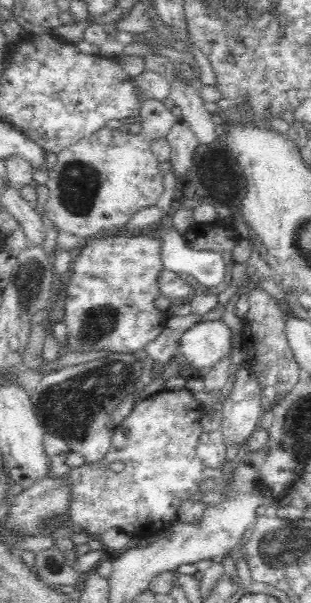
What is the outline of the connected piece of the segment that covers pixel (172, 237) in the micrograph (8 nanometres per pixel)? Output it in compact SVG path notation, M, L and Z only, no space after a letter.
M157 224L158 232L164 237L161 259L166 270L177 274L191 274L203 290L220 285L225 276L223 255L211 250L195 251L189 248L186 238L174 228Z

